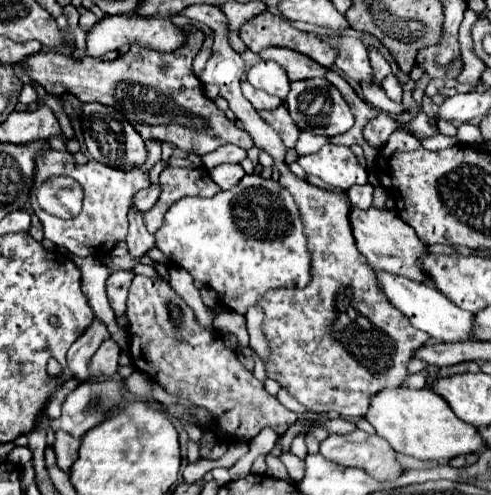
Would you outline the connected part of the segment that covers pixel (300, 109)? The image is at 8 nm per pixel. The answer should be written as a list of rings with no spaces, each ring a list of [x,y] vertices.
[[[311,79],[311,81],[295,81],[291,83],[291,91],[287,95],[289,115],[299,125],[299,129],[315,133],[315,135],[339,135],[353,127],[353,115],[349,105],[337,87],[333,87],[327,79]]]

